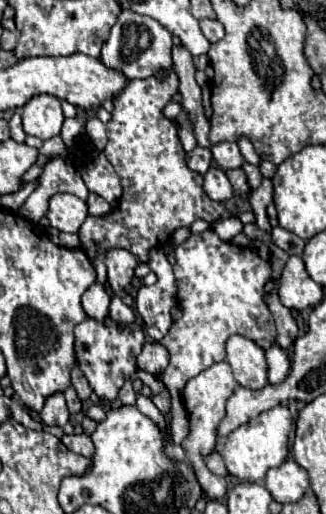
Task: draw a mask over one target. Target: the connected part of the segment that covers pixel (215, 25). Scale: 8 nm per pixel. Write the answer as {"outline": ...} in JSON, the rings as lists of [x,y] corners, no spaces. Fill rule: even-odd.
{"outline":[[[201,19],[199,23],[201,23],[203,35],[205,35],[211,43],[215,43],[215,41],[219,41],[219,39],[223,37],[223,25],[221,25],[217,19]]]}

